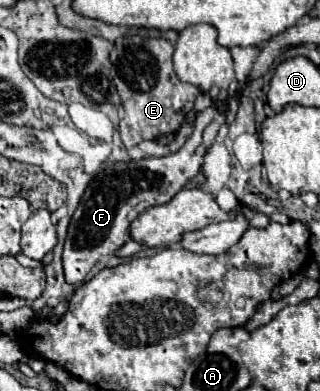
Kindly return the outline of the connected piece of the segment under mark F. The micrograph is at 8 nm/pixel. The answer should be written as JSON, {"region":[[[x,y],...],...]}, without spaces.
{"region":[[[207,107],[197,115],[191,137],[177,153],[169,153],[165,157],[145,157],[139,161],[113,163],[111,167],[107,167],[105,171],[97,173],[91,179],[89,187],[85,189],[85,195],[81,197],[77,211],[71,217],[71,225],[65,241],[63,269],[65,269],[65,279],[69,283],[81,283],[89,273],[89,269],[101,257],[115,253],[119,247],[123,247],[129,241],[129,227],[143,211],[155,205],[169,203],[175,197],[175,193],[181,191],[185,183],[201,171],[203,155],[215,141],[217,131],[223,123],[225,123],[225,115],[219,113],[215,107]]]}

